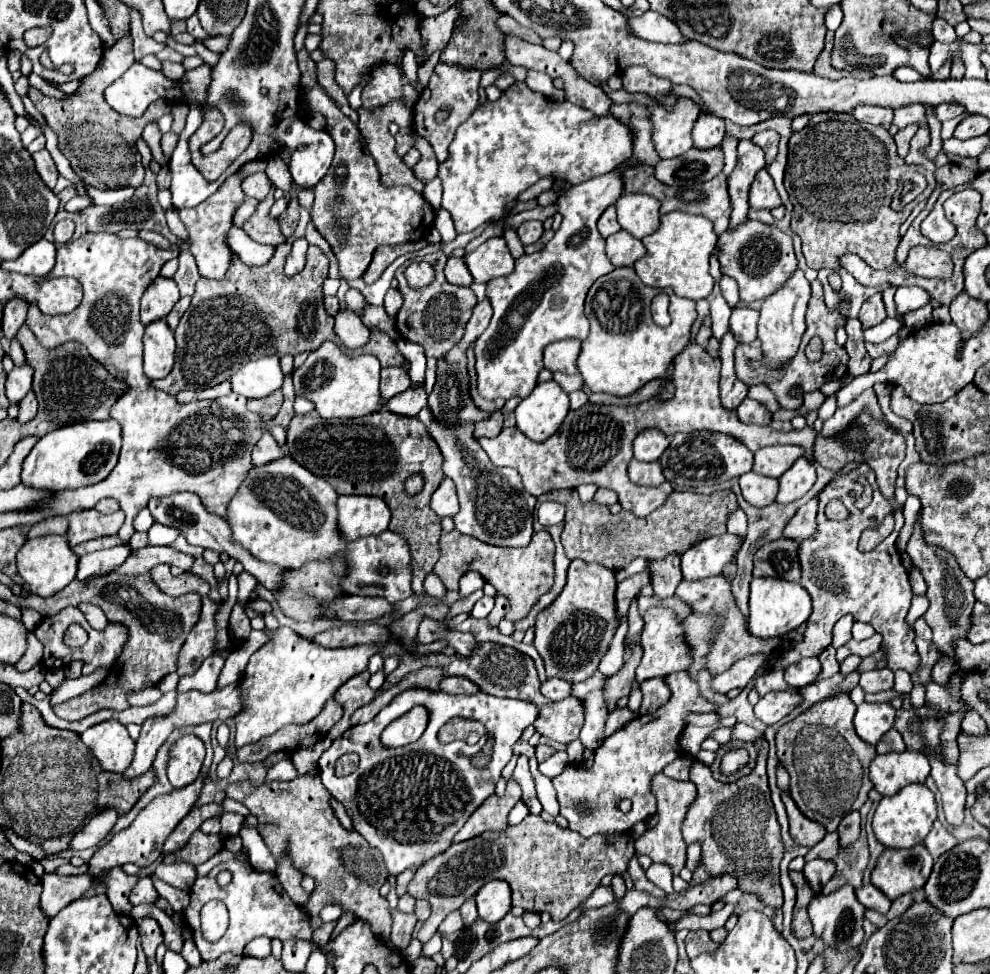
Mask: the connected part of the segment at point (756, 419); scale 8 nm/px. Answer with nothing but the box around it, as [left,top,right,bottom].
[736,397,772,425]

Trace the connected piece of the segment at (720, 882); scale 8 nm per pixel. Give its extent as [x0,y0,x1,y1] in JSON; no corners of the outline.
[664,873,736,909]

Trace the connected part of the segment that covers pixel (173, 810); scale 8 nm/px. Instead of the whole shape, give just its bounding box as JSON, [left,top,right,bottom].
[88,775,204,875]

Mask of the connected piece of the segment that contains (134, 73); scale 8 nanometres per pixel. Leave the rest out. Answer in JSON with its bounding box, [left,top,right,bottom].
[106,63,184,117]

